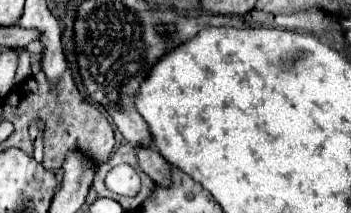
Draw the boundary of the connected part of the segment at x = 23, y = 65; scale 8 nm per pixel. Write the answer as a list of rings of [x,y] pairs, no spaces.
[[[20,47],[18,57],[20,61],[18,61],[18,71],[16,71],[16,83],[22,83],[24,79],[30,77],[30,53],[24,47]]]

